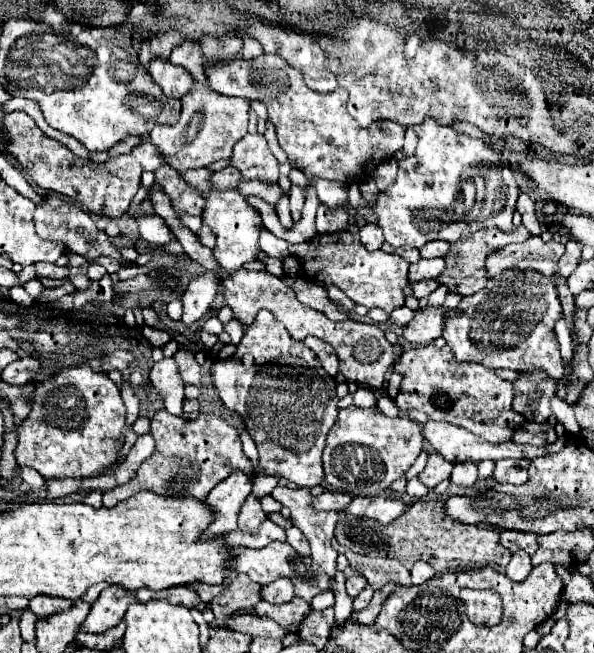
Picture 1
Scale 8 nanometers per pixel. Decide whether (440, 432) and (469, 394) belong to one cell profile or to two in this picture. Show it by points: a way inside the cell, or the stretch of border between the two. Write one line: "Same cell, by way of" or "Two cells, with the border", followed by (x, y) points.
Two cells, with the border (431, 420), (450, 422), (452, 425), (467, 429), (471, 434), (474, 434), (477, 438), (480, 438), (482, 441), (491, 444), (502, 444), (512, 440)

